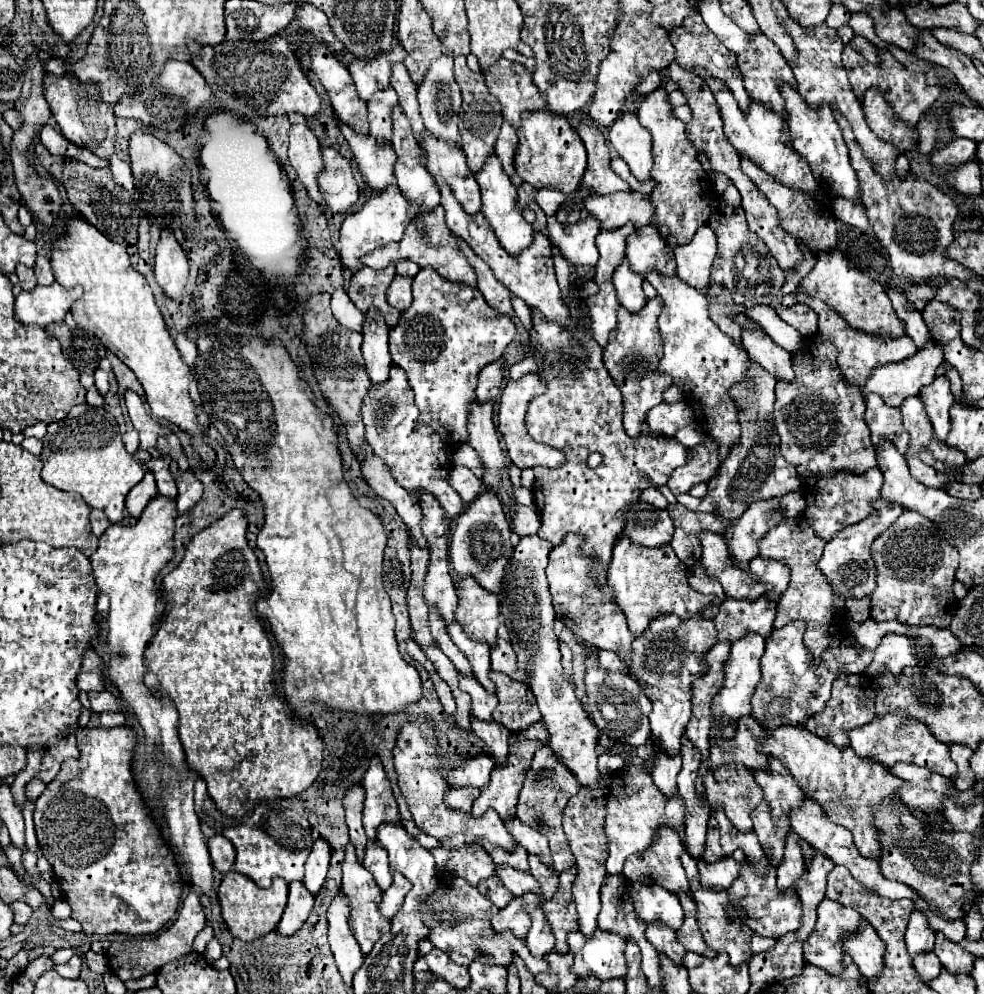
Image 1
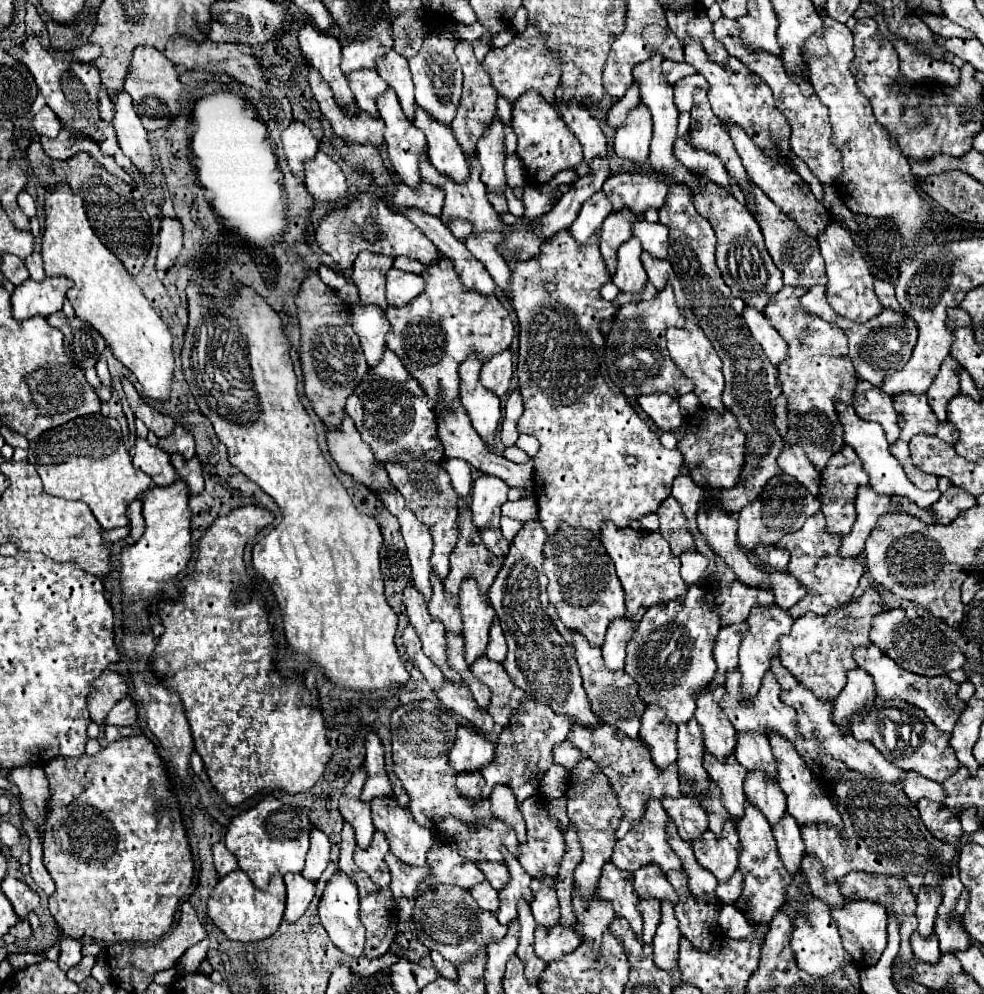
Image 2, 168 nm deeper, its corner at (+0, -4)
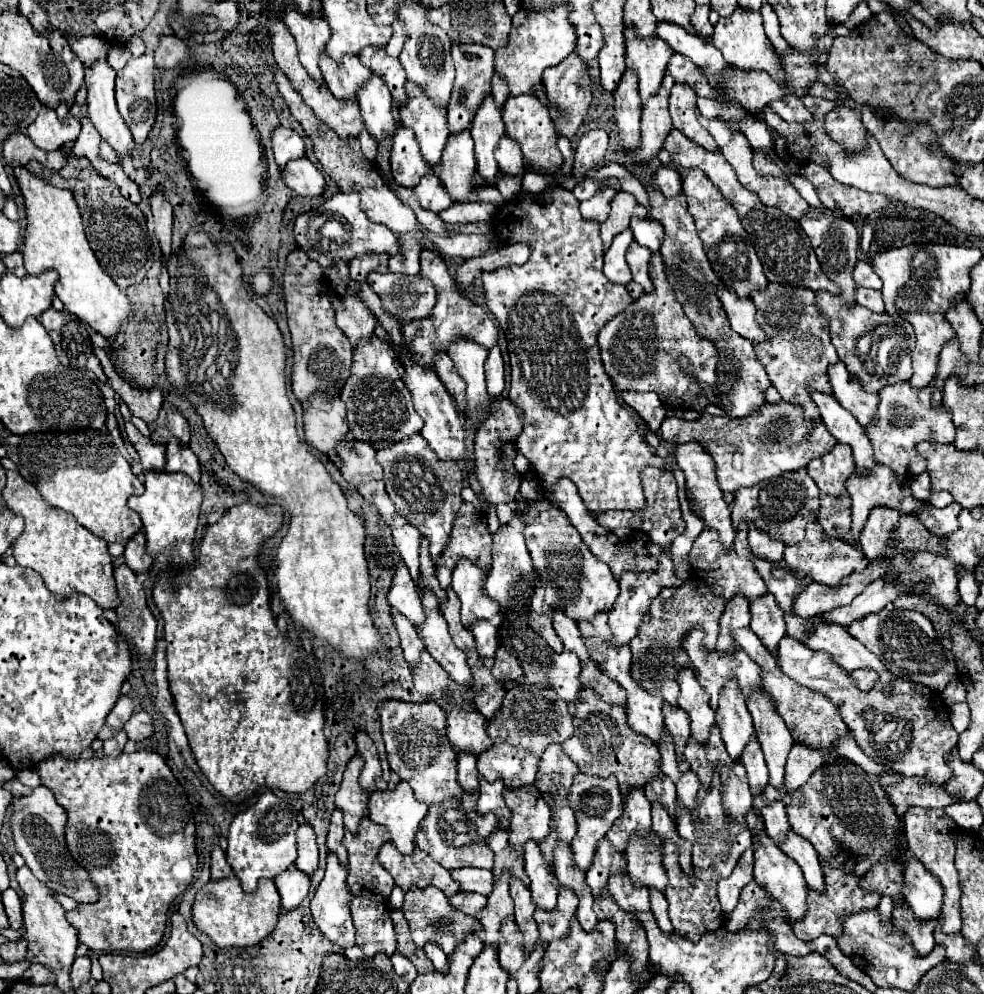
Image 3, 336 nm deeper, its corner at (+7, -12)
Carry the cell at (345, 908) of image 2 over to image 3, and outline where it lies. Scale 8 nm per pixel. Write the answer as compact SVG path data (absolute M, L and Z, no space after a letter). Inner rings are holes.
M328 853L328 865L326 865L326 875L322 879L322 883L318 885L314 899L310 901L310 909L312 909L312 917L316 927L338 947L348 949L354 947L354 925L352 925L352 915L350 915L350 899L352 893L346 887L346 867L338 863L338 859Z

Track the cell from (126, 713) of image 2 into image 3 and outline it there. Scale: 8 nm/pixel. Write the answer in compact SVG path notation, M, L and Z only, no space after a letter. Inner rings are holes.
M136 711L124 725L124 731L128 739L132 741L144 741L152 735L152 717L146 711Z

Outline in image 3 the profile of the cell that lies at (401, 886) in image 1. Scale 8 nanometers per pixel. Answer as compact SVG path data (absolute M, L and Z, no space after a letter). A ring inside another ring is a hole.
M384 843L378 853L378 859L380 859L380 865L394 877L396 885L404 893L408 889L412 889L414 885L420 889L434 885L440 891L444 891L448 897L452 897L460 891L456 881L452 881L450 871L444 869L434 859L430 859L430 855L418 847L412 855L404 857L392 847L392 843Z

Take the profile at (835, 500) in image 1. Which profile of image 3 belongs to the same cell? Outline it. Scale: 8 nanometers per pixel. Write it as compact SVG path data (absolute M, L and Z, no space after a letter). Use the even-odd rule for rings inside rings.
M836 443L824 457L816 457L808 463L808 475L816 481L820 489L820 511L818 511L818 523L822 525L824 539L842 539L850 531L850 495L846 491L846 479L854 473L854 457L852 449L848 445Z

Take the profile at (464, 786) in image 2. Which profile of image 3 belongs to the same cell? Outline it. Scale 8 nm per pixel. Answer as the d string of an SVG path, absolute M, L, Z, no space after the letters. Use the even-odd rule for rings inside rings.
M470 753L458 755L458 783L464 791L470 791L470 795L476 795L478 789L478 769L476 769L476 757Z

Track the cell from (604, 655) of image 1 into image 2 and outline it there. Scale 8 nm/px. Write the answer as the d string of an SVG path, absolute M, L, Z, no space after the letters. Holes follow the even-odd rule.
M621 617L615 619L607 629L607 639L603 643L603 659L607 669L619 671L625 665L625 647L635 631L635 625L639 623L639 617Z

